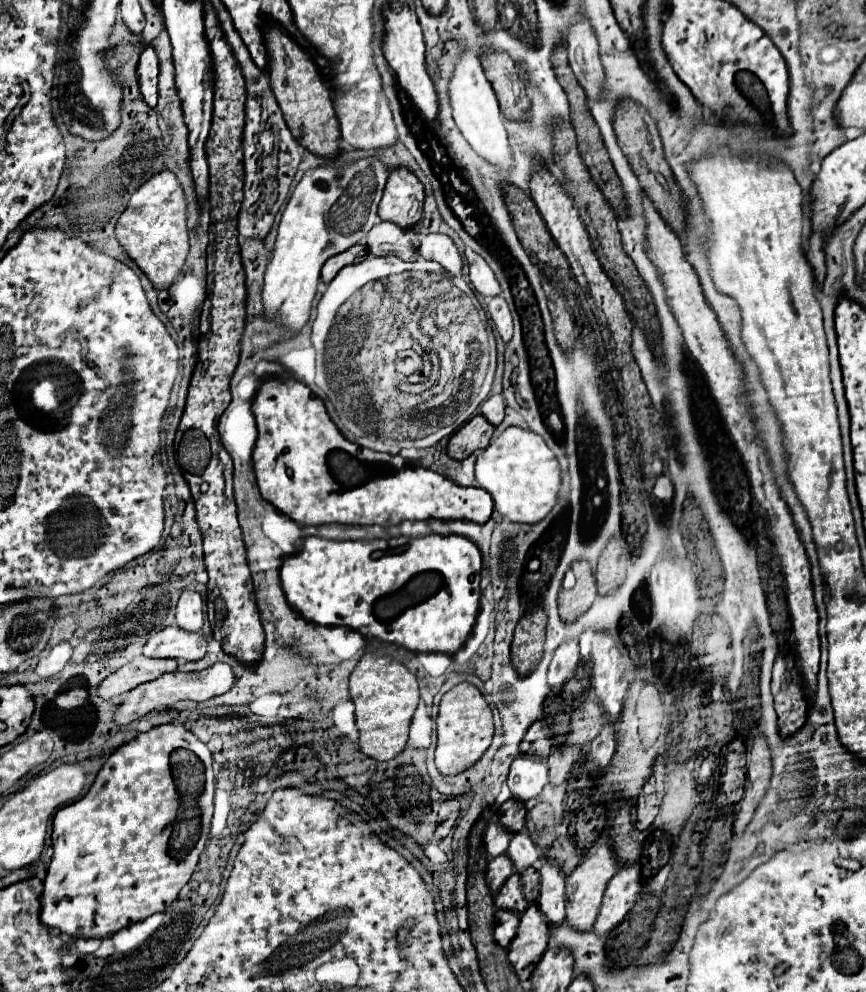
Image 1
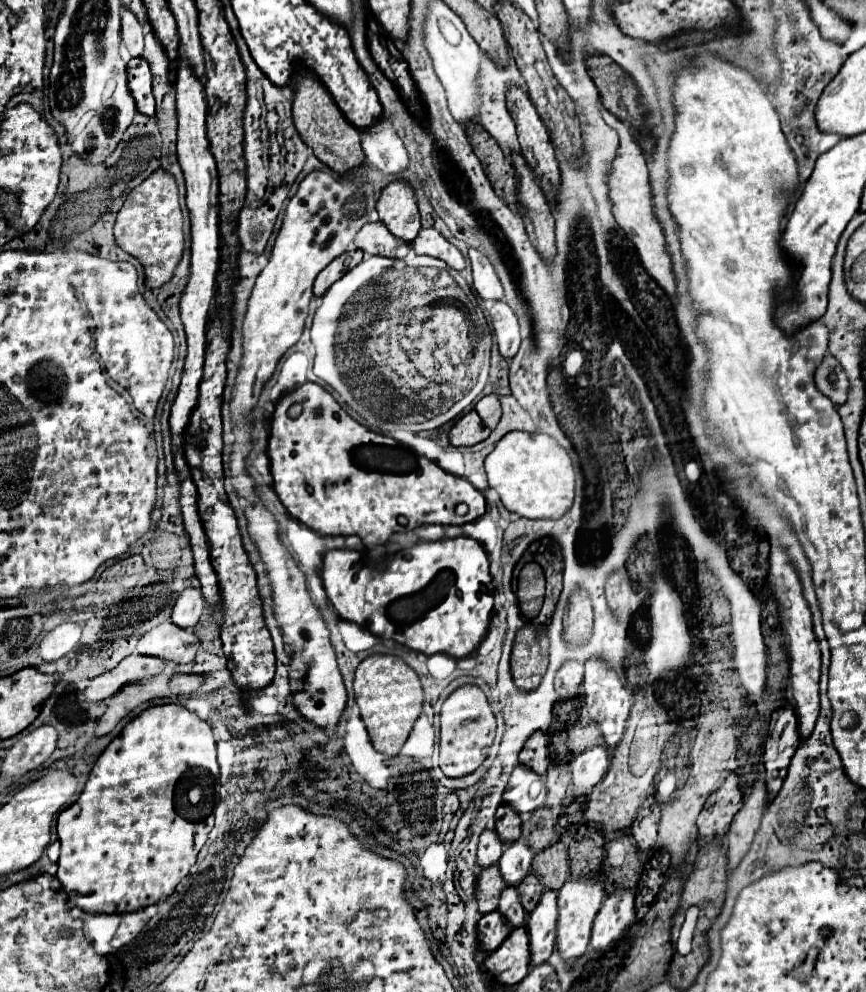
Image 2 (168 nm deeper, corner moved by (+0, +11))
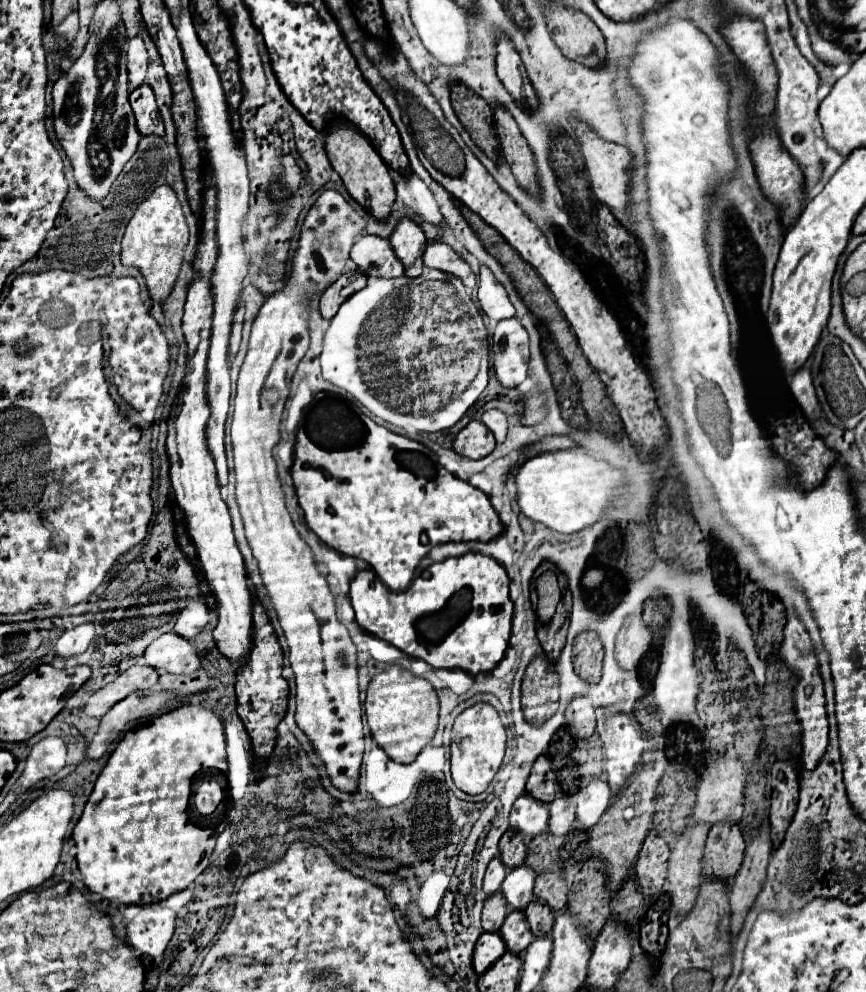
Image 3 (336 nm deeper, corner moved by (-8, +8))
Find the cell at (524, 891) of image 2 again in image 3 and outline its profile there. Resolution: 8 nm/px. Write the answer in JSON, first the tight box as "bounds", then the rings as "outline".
{"bounds":[525,900,555,936],"outline":[[[533,900],[533,902],[525,908],[525,918],[527,918],[531,930],[535,932],[535,936],[541,936],[541,934],[545,934],[545,932],[551,932],[555,912],[549,910],[549,908],[543,908],[543,904],[541,904],[539,900]]]}

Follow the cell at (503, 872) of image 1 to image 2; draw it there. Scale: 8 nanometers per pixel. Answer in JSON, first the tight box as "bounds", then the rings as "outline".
{"bounds":[475,865,505,915],"outline":[[[497,865],[481,871],[481,875],[477,877],[477,887],[475,887],[475,899],[479,903],[481,915],[493,913],[497,909],[503,887],[505,885],[501,885],[501,873],[497,873]]]}

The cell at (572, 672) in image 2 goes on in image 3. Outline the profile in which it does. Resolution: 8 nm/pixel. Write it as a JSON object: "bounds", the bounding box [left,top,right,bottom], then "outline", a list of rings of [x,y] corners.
{"bounds":[565,696,595,738],"outline":[[[575,696],[565,710],[565,718],[571,730],[581,738],[587,738],[595,732],[595,712],[587,696]]]}

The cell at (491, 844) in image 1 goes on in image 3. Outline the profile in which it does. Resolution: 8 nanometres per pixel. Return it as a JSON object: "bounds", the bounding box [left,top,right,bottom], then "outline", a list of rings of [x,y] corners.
{"bounds":[483,856,507,896],"outline":[[[495,856],[495,858],[489,862],[487,872],[485,872],[485,880],[483,880],[483,890],[485,890],[487,896],[491,896],[493,892],[497,892],[497,890],[501,888],[501,882],[503,882],[505,874],[507,874],[507,870],[505,870],[505,866],[501,864],[501,858]]]}

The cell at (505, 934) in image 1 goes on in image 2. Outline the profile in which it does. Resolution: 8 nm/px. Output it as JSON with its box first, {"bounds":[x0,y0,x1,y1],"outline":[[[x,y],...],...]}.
{"bounds":[477,911,511,953],"outline":[[[499,911],[483,915],[477,921],[477,945],[479,945],[479,951],[483,951],[483,953],[495,951],[505,941],[509,931],[511,929],[505,925]]]}

